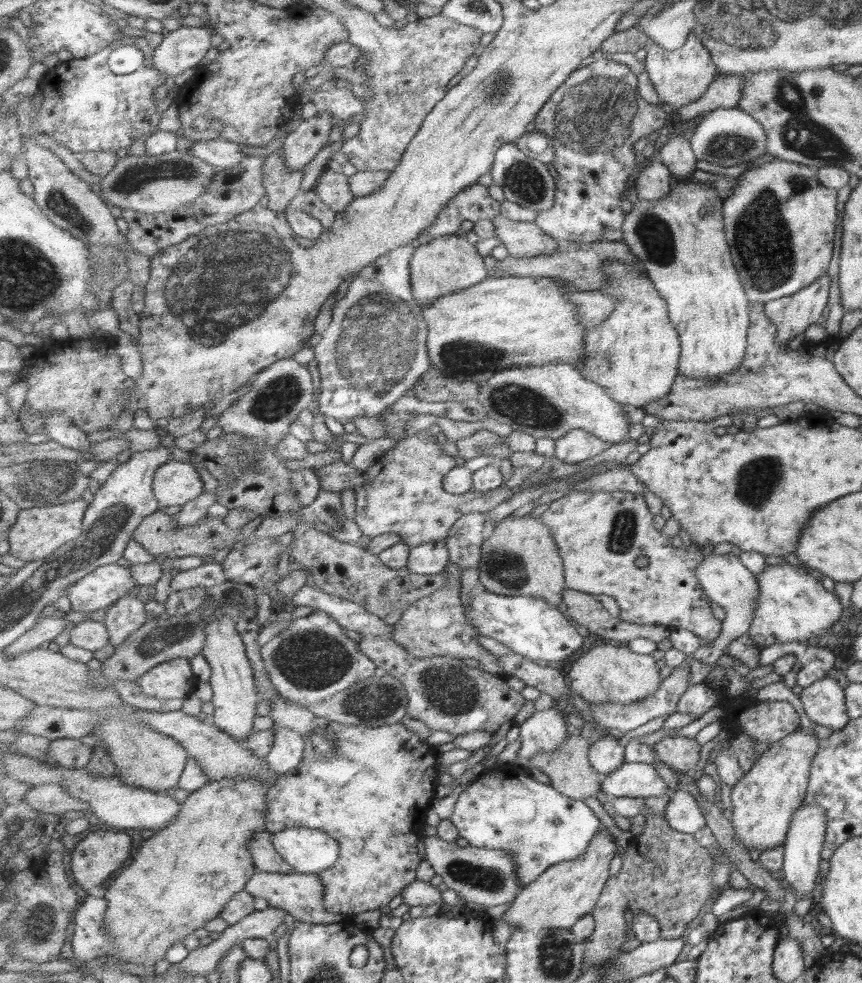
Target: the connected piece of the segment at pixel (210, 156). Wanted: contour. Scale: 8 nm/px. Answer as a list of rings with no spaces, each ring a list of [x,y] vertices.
[[[227,139],[195,141],[190,148],[191,151],[189,153],[191,155],[205,160],[215,168],[223,168],[225,170],[241,166],[243,158],[247,158],[241,152],[242,145]]]

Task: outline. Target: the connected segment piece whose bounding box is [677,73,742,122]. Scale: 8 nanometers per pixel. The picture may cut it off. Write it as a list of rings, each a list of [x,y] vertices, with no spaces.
[[[720,75],[706,88],[706,92],[694,103],[685,104],[677,112],[683,121],[692,121],[695,116],[718,109],[733,108],[741,96],[742,76]]]

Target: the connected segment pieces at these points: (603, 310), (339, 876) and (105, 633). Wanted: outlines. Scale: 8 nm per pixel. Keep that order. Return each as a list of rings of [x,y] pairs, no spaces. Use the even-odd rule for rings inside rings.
[[[581,290],[567,293],[566,296],[570,296],[570,300],[578,305],[578,319],[582,321],[582,324],[587,324],[589,328],[607,320],[618,303],[614,295],[605,294],[604,290]]]
[[[254,585],[256,608],[245,610],[236,623],[236,629],[246,644],[247,655],[254,667],[258,691],[270,708],[270,716],[277,725],[292,728],[307,741],[303,750],[303,760],[297,768],[279,774],[278,783],[267,790],[267,828],[276,833],[289,827],[309,827],[327,831],[340,844],[340,855],[334,867],[320,872],[322,883],[326,885],[326,906],[329,912],[352,917],[367,910],[377,910],[389,906],[406,886],[418,879],[418,868],[423,861],[417,844],[420,833],[427,822],[427,811],[436,798],[438,755],[422,736],[408,729],[402,723],[381,727],[348,725],[317,716],[305,706],[293,705],[279,695],[271,674],[263,661],[259,636],[262,628],[269,625],[273,616],[273,598],[259,585]]]
[[[86,619],[70,630],[69,643],[91,652],[99,652],[107,648],[111,644],[110,640],[110,630],[103,621],[95,622],[95,620]]]

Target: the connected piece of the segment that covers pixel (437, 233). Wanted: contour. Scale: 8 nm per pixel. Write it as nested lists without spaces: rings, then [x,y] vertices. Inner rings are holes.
[[[475,184],[461,191],[439,214],[439,220],[425,231],[421,231],[418,242],[421,245],[447,235],[459,235],[461,224],[479,220],[493,221],[501,216],[501,203],[489,196],[487,186]]]

